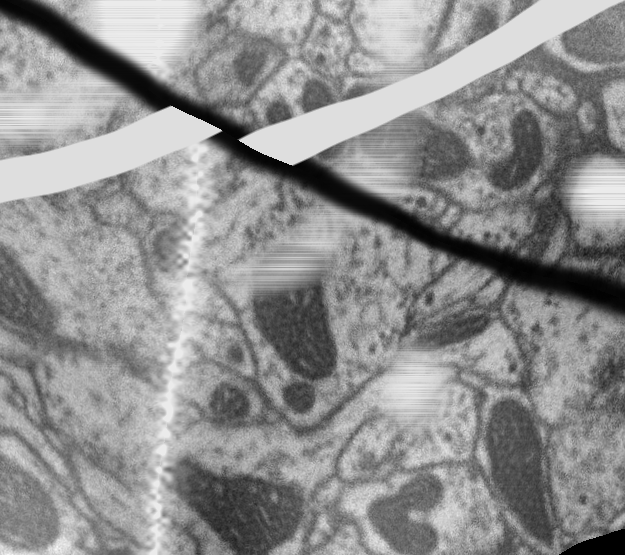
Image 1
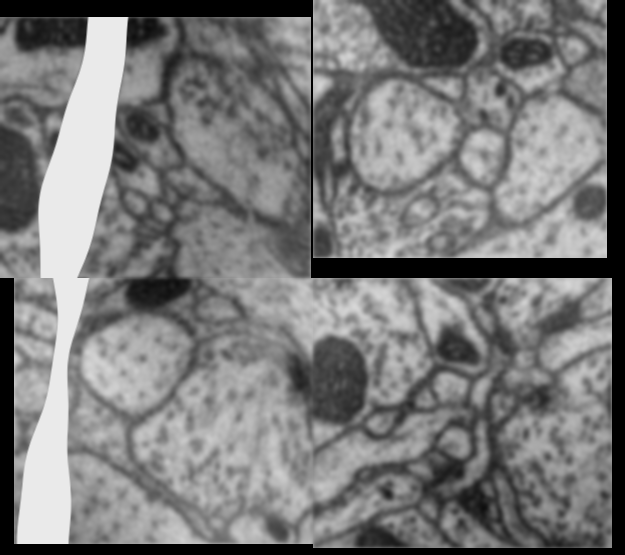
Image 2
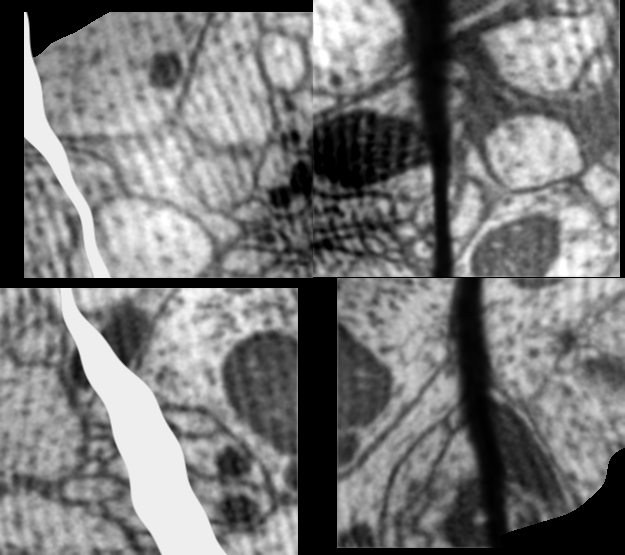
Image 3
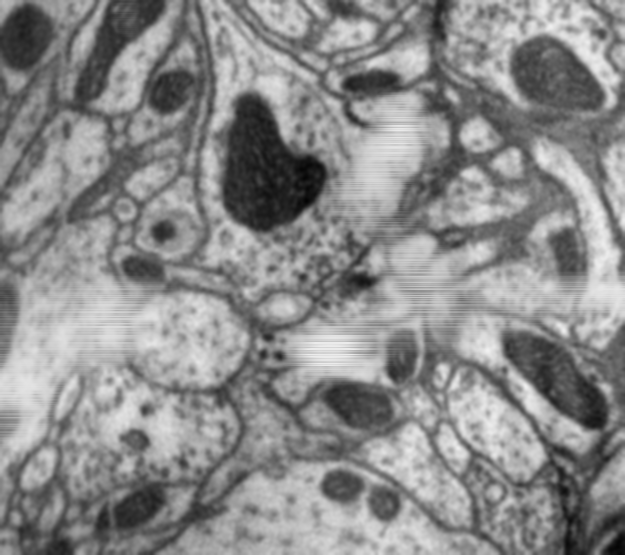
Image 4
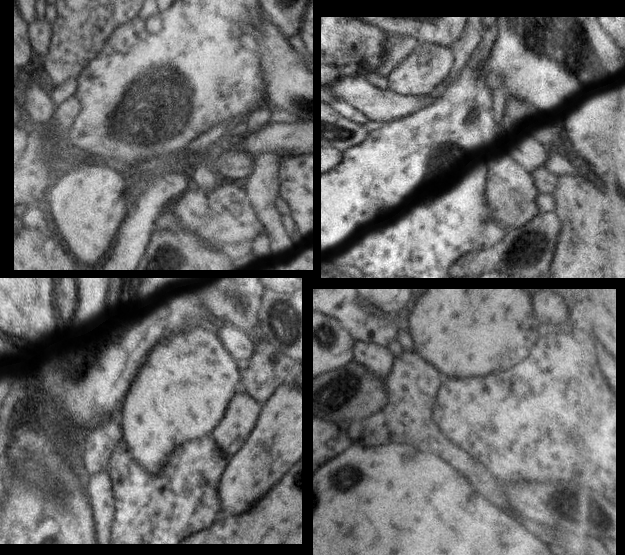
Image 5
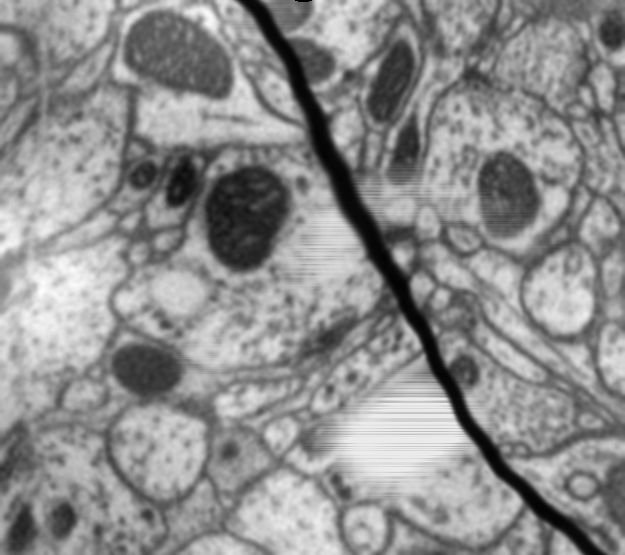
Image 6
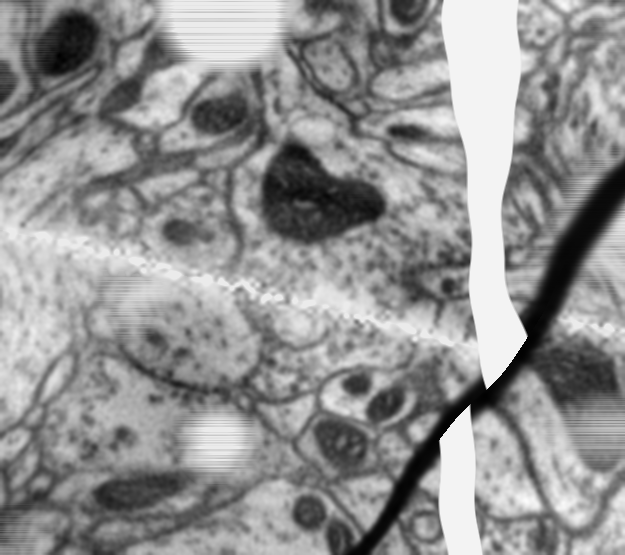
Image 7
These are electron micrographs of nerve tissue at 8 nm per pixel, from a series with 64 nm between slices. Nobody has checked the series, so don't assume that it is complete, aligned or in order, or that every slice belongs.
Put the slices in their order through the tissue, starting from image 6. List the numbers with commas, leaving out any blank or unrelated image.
6, 2, 3, 1, 5, 4, 7

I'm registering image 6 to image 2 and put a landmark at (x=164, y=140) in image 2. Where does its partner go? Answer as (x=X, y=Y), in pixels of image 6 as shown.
(x=122, y=186)

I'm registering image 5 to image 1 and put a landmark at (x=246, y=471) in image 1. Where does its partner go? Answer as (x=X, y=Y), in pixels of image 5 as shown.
(x=532, y=63)

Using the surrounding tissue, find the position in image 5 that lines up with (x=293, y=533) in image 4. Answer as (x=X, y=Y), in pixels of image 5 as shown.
(x=397, y=521)

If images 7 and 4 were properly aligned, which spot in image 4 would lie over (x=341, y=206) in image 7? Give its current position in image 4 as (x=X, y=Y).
(x=294, y=188)

